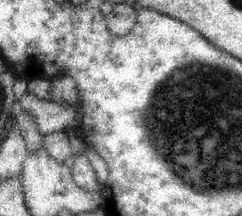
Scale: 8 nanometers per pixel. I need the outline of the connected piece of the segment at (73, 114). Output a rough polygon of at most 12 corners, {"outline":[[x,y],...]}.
{"outline":[[29,91],[19,98],[42,136],[75,126],[76,105],[44,101]]}

